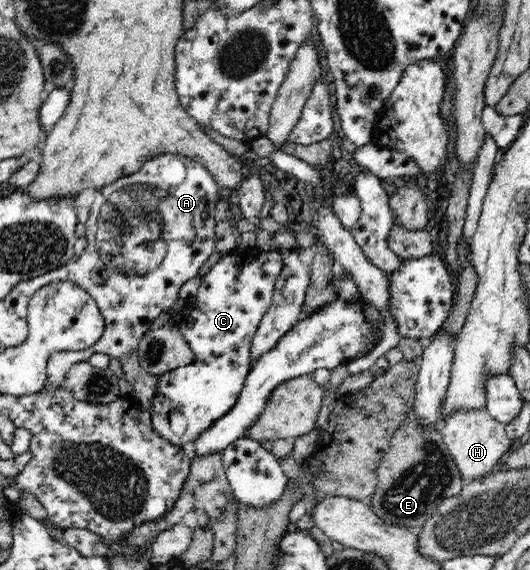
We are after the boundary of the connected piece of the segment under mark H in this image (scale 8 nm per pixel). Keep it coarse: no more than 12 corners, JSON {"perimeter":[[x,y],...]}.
{"perimeter":[[456,408],[437,430],[464,480],[509,453],[505,424]]}

